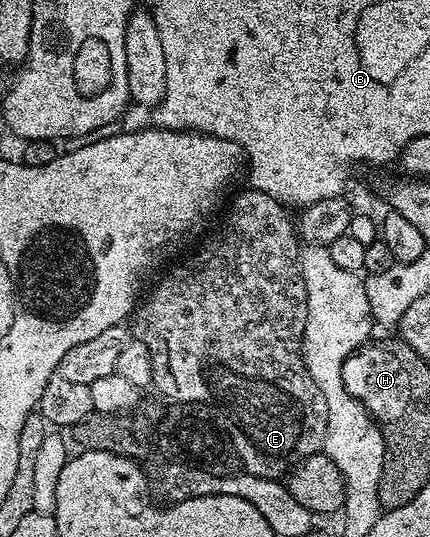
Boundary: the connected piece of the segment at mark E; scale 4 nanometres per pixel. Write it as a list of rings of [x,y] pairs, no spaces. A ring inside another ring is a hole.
[[[253,188],[245,189],[229,199],[221,215],[222,227],[187,262],[180,263],[171,274],[163,273],[161,275],[163,278],[159,277],[153,283],[154,291],[139,301],[132,315],[132,334],[140,340],[140,344],[144,344],[144,348],[148,348],[152,356],[153,389],[156,388],[164,397],[171,398],[169,401],[174,404],[179,402],[210,404],[213,403],[212,400],[224,402],[228,405],[228,420],[224,422],[224,430],[229,435],[236,452],[242,457],[241,469],[247,474],[255,474],[261,478],[281,479],[298,463],[322,450],[328,428],[328,400],[324,400],[324,392],[316,388],[316,380],[312,380],[306,361],[302,358],[302,337],[308,320],[308,292],[302,275],[300,245],[298,246],[300,238],[296,233],[295,223],[294,226],[290,223],[290,218],[286,215],[289,214],[287,207],[272,196]]]

